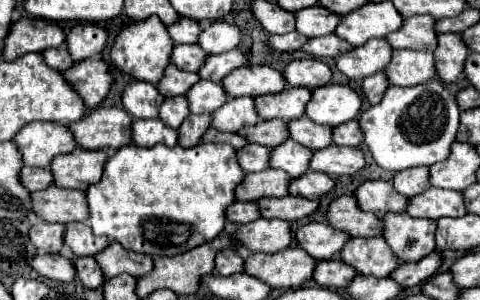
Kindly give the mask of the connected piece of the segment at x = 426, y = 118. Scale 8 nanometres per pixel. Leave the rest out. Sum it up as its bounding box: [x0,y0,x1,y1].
[358,79,458,171]

